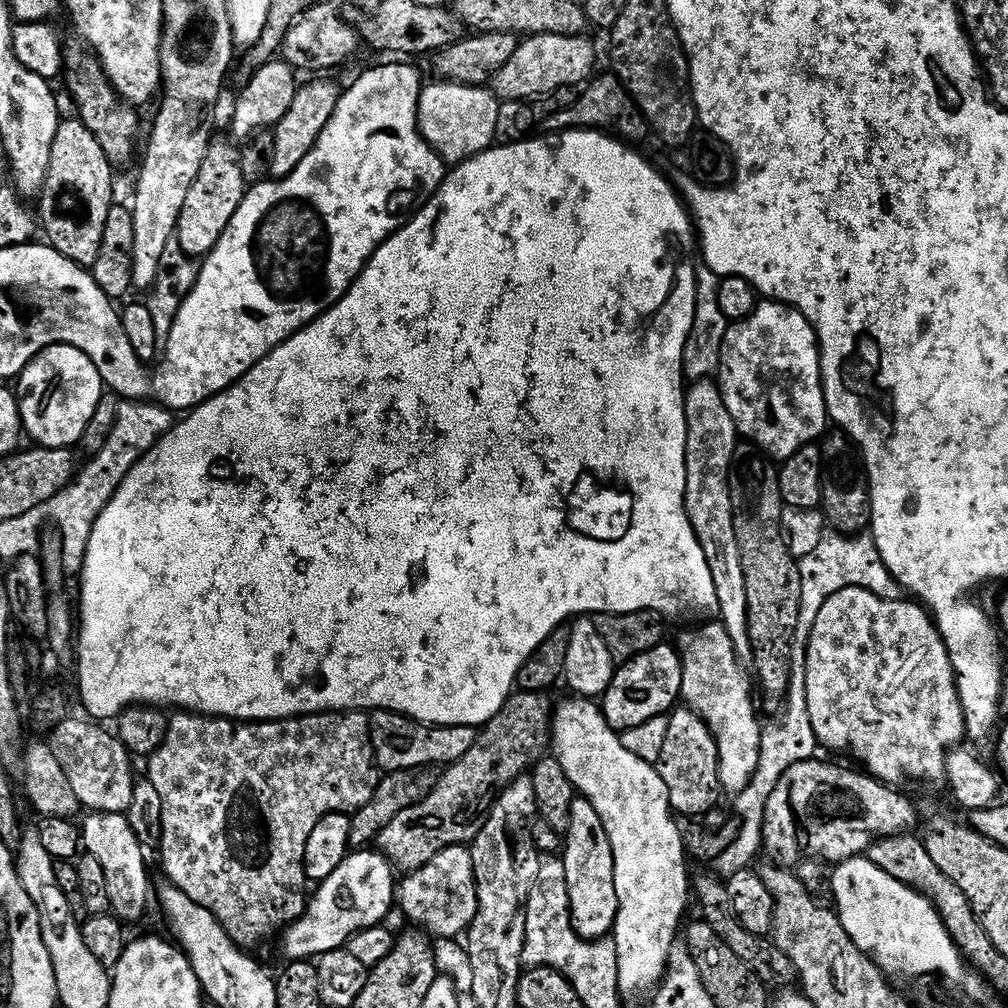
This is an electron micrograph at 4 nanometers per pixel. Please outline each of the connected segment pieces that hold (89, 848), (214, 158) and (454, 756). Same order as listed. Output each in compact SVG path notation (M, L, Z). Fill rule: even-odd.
M92 812L82 820L82 848L87 855L98 858L102 874L106 874L106 890L110 894L110 912L117 920L140 920L148 908L148 864L144 861L146 848L131 828L129 817L118 813Z
M213 139L202 168L190 186L190 194L186 194L186 206L182 206L182 214L178 218L174 239L181 244L185 254L193 258L203 258L214 250L226 226L230 226L230 218L234 218L246 191L239 165L240 148L231 139L228 140Z
M376 710L371 713L372 745L376 763L385 773L411 768L447 766L458 762L474 746L476 728L465 724L424 724L400 712Z

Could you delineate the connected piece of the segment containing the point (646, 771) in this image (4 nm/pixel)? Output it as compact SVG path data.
M577 696L570 698L570 700L564 701L561 705L558 704L553 711L552 731L550 733L552 754L566 772L566 776L569 778L573 789L583 799L587 799L594 806L594 810L598 811L599 817L602 820L602 826L606 829L606 836L610 840L610 846L614 853L614 886L617 905L614 939L616 942L616 953L618 954L618 984L620 991L624 994L628 994L628 992L646 992L648 994L656 988L664 977L667 970L667 958L670 954L670 948L678 939L679 932L676 931L680 928L680 919L683 918L686 912L688 900L690 904L692 880L690 876L688 878L688 868L686 866L686 858L688 859L686 840L685 837L683 840L680 828L674 820L676 818L669 802L669 790L666 788L666 782L662 781L659 769L644 759L638 758L636 754L629 752L624 747L619 733L615 732L609 723L606 722L603 709L593 699Z

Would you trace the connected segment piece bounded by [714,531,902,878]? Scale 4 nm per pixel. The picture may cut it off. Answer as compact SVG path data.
M829 531L818 542L818 546L810 554L799 557L800 581L802 582L802 602L800 603L800 621L798 630L792 639L792 677L788 687L788 695L782 705L782 717L777 724L765 727L761 734L761 753L758 757L756 773L750 778L749 785L734 796L736 802L735 819L740 822L738 838L722 850L722 854L714 861L715 875L727 878L738 874L738 870L746 870L755 865L756 855L761 855L764 842L764 819L766 818L766 802L770 802L770 794L774 786L794 766L803 760L813 759L817 755L818 741L810 726L810 714L806 706L806 650L810 630L814 626L814 618L818 610L838 590L847 588L865 588L870 594L878 594L878 598L887 600L901 599L902 589L898 581L886 570L886 562L882 562L882 554L878 554L878 546L871 535L843 536L841 532Z

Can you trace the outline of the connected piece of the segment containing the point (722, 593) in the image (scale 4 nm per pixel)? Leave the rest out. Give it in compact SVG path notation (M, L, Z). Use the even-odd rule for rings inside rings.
M704 378L693 383L690 392L696 395L696 400L689 399L688 409L688 441L686 442L686 510L690 522L694 526L694 534L702 546L702 554L706 554L706 562L710 566L710 574L714 578L714 590L718 590L719 619L726 628L726 633L733 642L737 658L741 662L752 659L752 643L748 637L748 603L746 602L746 578L742 574L740 565L740 547L734 526L734 510L730 498L728 477L734 463L732 451L736 448L738 433L730 414L726 410L726 402L722 398L719 387L711 379Z

